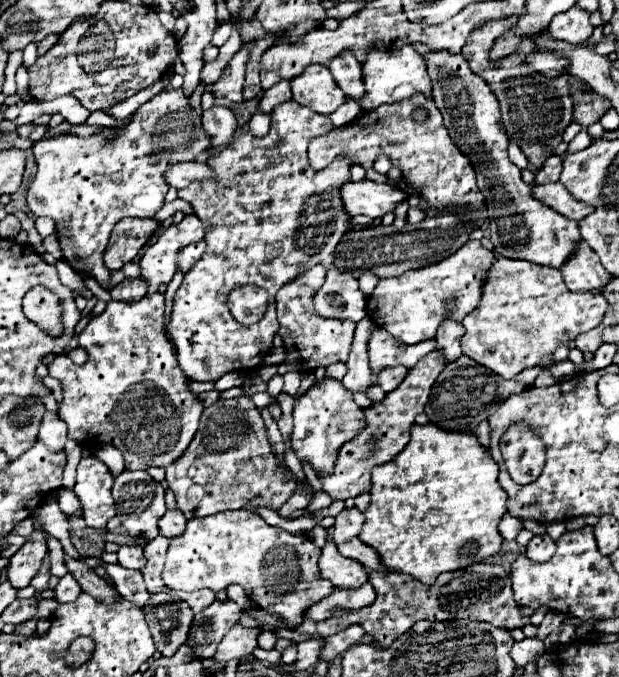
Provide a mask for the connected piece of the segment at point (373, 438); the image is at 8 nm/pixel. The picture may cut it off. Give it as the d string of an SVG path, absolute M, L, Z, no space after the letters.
M430 352L408 372L404 382L394 392L390 392L380 404L364 410L368 426L362 430L362 434L350 440L350 444L346 442L342 446L338 460L336 460L336 472L318 476L320 482L324 484L324 492L328 492L334 500L348 500L348 498L356 498L358 494L370 490L372 468L390 462L396 454L400 454L406 448L410 440L410 428L414 424L414 418L420 412L424 412L426 400L430 398L430 388L442 370L444 370L444 362L440 360L440 354Z

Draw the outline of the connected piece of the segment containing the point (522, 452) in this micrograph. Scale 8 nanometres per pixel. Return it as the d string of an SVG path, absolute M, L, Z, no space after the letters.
M512 424L500 438L500 450L504 464L518 484L534 482L546 464L546 446L528 424Z

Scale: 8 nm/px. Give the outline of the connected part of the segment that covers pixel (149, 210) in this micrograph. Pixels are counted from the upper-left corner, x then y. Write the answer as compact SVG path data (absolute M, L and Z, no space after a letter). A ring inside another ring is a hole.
M182 90L160 92L146 104L142 104L132 122L118 130L118 136L106 140L104 134L90 138L56 136L34 142L32 146L38 172L28 188L28 210L38 216L48 216L56 222L56 236L64 252L64 260L80 272L98 280L102 288L110 284L110 270L102 262L102 254L110 240L110 232L116 222L126 216L154 218L165 204L166 180L164 172L178 162L192 162L200 152L214 152L210 138L204 134L200 116L190 108ZM162 120L174 120L174 128L182 128L182 140L170 148L170 156L162 156L166 148L154 140L158 136L158 124Z

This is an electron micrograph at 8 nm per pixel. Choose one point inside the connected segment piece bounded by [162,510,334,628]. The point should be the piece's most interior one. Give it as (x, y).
(279, 571)

